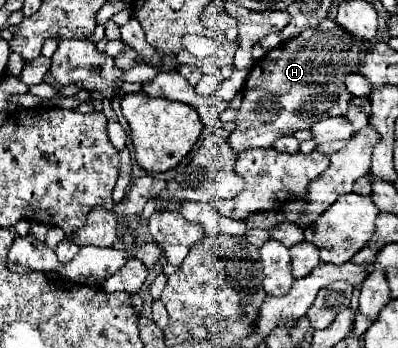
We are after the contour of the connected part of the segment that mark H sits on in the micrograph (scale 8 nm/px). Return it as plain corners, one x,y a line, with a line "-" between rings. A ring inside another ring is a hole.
323,19
317,29
305,29
293,41
271,49
261,61
257,61
243,87
243,103
235,115
235,131
229,135
229,145
235,153
253,147
271,147
279,137
291,135
297,129
309,129
313,123
325,117
343,115
349,109
351,95
345,89
345,77
359,71
359,61
363,59
363,41
355,41
347,31
337,27
335,21

